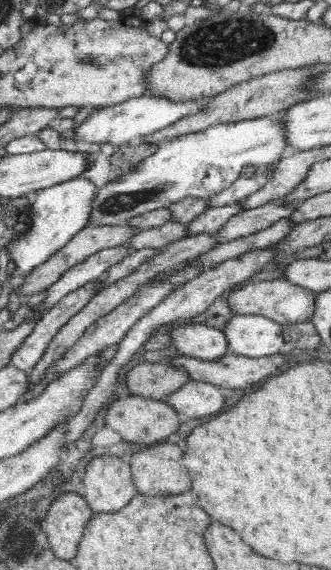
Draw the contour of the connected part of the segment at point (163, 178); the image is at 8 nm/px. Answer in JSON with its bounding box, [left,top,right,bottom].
[88,116,287,226]

